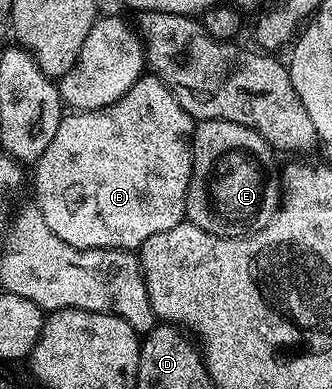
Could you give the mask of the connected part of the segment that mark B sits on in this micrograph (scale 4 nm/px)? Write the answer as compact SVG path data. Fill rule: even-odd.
M145 73L117 102L103 106L97 110L81 110L65 113L58 124L58 132L54 132L54 140L46 147L46 152L34 164L36 170L36 198L34 205L42 212L42 220L46 220L50 232L58 236L58 240L66 240L74 248L83 250L130 250L139 251L140 246L150 240L158 232L166 232L166 228L174 228L179 222L185 221L186 196L188 185L192 179L192 132L194 119L188 115L186 108L178 104L174 92L155 74Z

